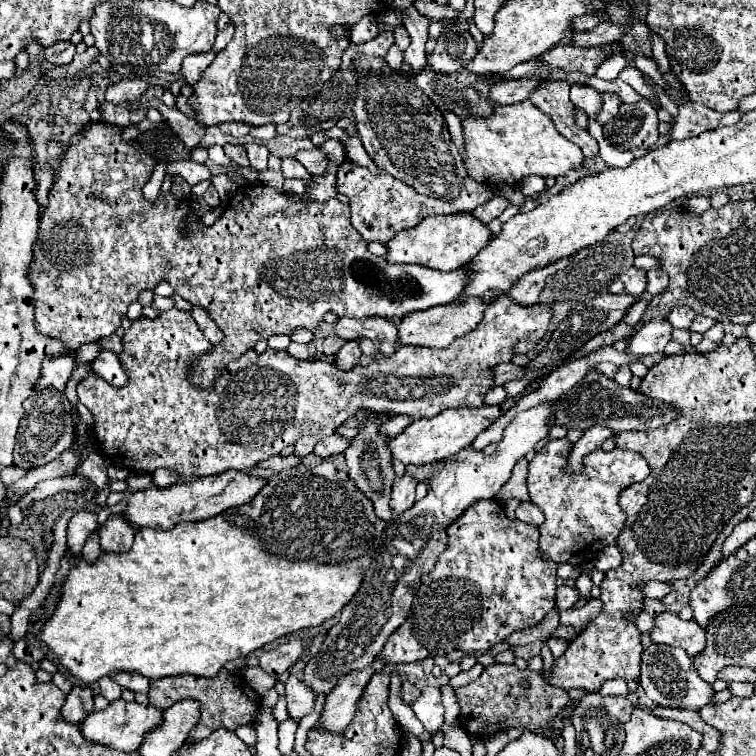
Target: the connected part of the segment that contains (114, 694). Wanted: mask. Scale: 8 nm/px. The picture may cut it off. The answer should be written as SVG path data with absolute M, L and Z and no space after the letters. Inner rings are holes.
M103 678L103 680L99 680L99 692L111 702L111 700L115 700L115 698L121 698L121 686L113 680L113 678Z

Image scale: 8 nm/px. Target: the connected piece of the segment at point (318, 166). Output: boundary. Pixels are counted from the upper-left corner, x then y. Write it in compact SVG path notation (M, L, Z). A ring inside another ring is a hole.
M313 148L313 150L299 150L299 152L295 154L295 158L297 158L303 166L309 166L309 170L315 172L315 174L323 174L323 172L325 172L327 160L325 160L323 152L319 152L317 148Z

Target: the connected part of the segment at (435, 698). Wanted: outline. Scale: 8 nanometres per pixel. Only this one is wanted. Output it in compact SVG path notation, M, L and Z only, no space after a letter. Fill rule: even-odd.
M433 686L423 688L419 700L415 700L415 704L411 704L411 708L429 734L441 732L441 728L445 724L445 716L443 716L445 710L441 704L439 688L433 688Z

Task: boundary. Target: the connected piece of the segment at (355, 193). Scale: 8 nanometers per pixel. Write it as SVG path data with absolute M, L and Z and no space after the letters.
M345 162L339 168L339 172L337 172L337 190L349 198L351 224L363 236L363 240L367 240L367 242L377 240L377 242L383 242L383 244L387 240L391 240L397 232L413 228L415 224L419 224L427 216L471 212L473 208L477 208L477 206L481 206L481 204L485 204L493 198L493 190L487 184L479 184L479 182L467 178L463 182L460 195L453 198L451 202L443 202L443 200L429 198L429 196L423 196L423 194L415 192L411 186L403 184L401 180L397 180L389 174L373 176L367 168L357 166L353 162Z

